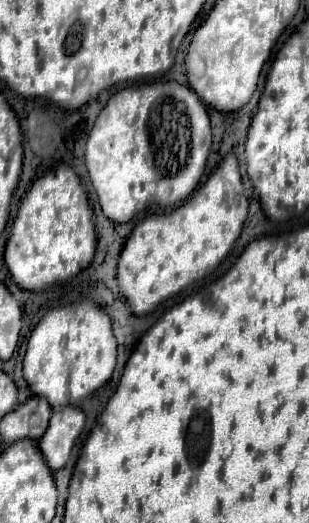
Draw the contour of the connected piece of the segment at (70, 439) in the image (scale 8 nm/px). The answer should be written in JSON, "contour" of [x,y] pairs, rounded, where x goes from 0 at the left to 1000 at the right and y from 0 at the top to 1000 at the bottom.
{"contour":[[[220,774],[214,782],[175,782],[175,797],[136,839],[123,843],[129,866],[142,870],[155,893],[188,901],[214,889],[227,874],[227,859],[252,832],[272,820],[272,790],[252,778]]]}

